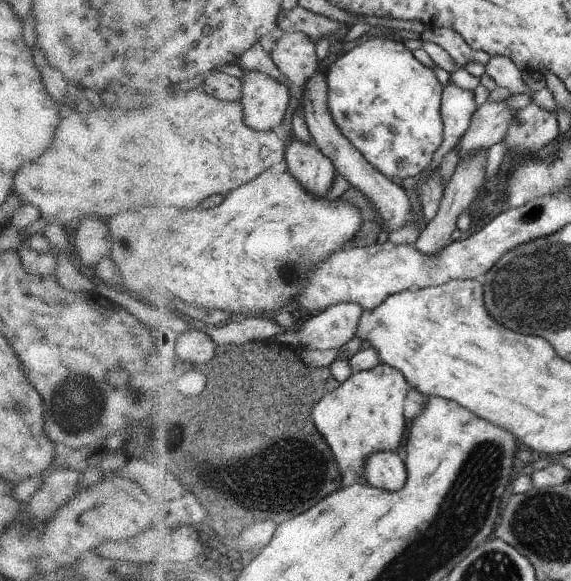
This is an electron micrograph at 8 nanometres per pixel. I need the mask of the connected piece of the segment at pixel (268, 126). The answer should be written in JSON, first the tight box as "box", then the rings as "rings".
{"box":[243,72,292,132],"rings":[[[247,72],[244,79],[243,104],[249,128],[267,132],[279,131],[292,108],[292,86],[275,80],[263,72]]]}

